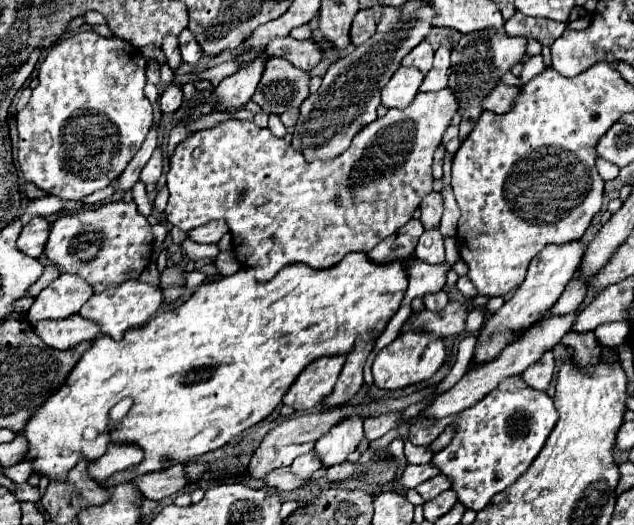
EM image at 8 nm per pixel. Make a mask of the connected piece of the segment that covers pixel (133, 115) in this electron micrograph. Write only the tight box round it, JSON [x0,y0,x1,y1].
[17,31,153,199]

